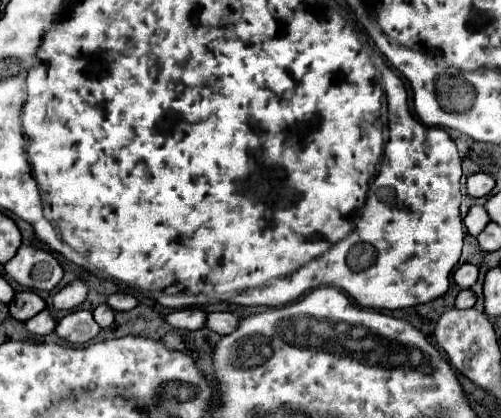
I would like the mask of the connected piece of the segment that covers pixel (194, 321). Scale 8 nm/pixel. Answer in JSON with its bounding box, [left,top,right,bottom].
[166,309,206,331]

